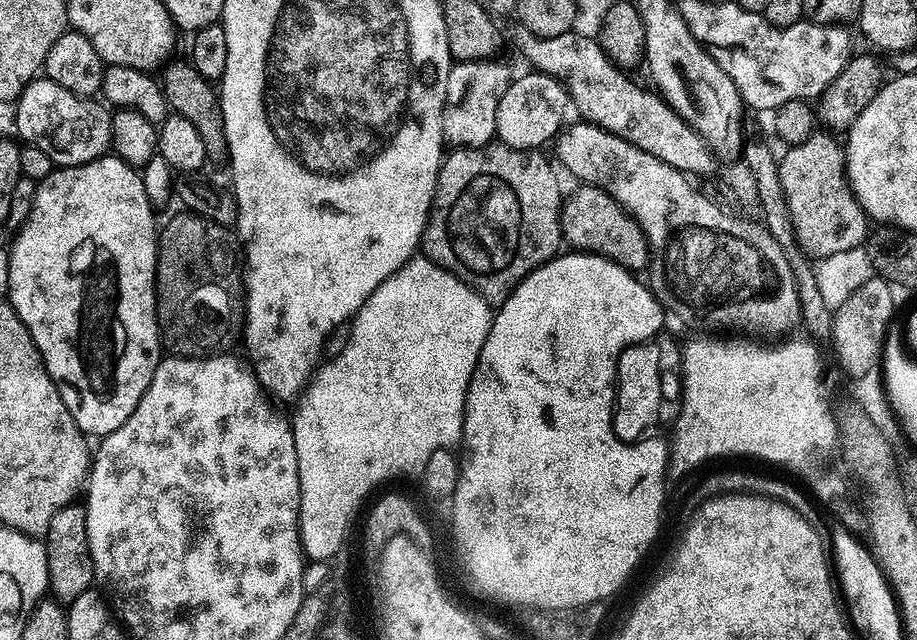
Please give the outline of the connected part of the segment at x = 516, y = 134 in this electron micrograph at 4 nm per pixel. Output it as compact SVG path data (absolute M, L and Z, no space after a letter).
M528 70L525 76L517 75L509 84L502 102L498 102L495 139L514 150L530 152L551 145L565 127L564 115L570 112L568 92L559 80L550 74Z

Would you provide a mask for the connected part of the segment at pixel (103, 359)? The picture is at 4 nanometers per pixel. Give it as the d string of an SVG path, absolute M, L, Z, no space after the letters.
M105 154L97 160L85 164L75 164L69 168L53 167L49 176L36 185L34 202L26 222L21 224L15 233L16 241L10 244L8 257L10 258L10 286L8 287L7 301L22 318L34 346L40 351L46 370L50 378L56 383L58 394L62 402L66 402L66 410L74 418L74 422L81 432L89 437L103 438L130 414L134 414L134 406L142 402L142 394L150 386L150 378L154 378L154 370L162 359L162 345L160 342L160 327L156 324L156 250L158 247L158 220L150 198L146 198L146 186L142 182L140 172L126 162L122 162L115 154Z

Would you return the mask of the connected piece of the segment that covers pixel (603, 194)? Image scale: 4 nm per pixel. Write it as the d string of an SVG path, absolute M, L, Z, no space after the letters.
M592 184L577 187L572 197L563 201L560 209L560 230L562 240L569 249L578 252L592 252L605 256L622 266L627 272L643 273L650 264L648 238L636 217L629 214L609 192L595 188Z

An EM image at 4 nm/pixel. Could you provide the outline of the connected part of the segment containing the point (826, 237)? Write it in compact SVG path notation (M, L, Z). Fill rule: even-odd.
M817 130L806 142L793 144L787 149L784 157L780 156L778 163L782 190L785 192L786 206L789 207L790 218L796 231L797 242L809 257L823 258L844 251L861 247L870 235L870 221L865 214L848 181L848 166L845 163L845 145L840 144L828 130Z

